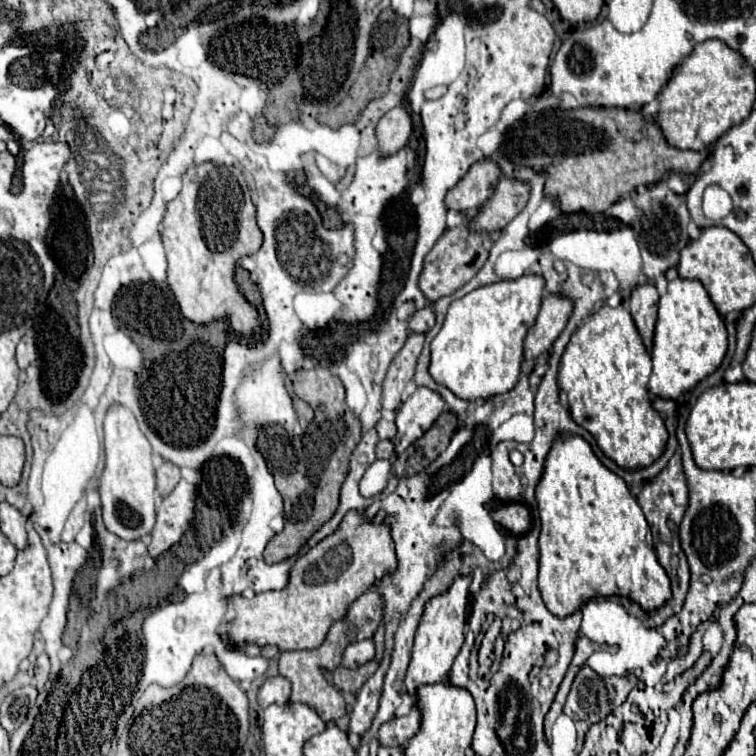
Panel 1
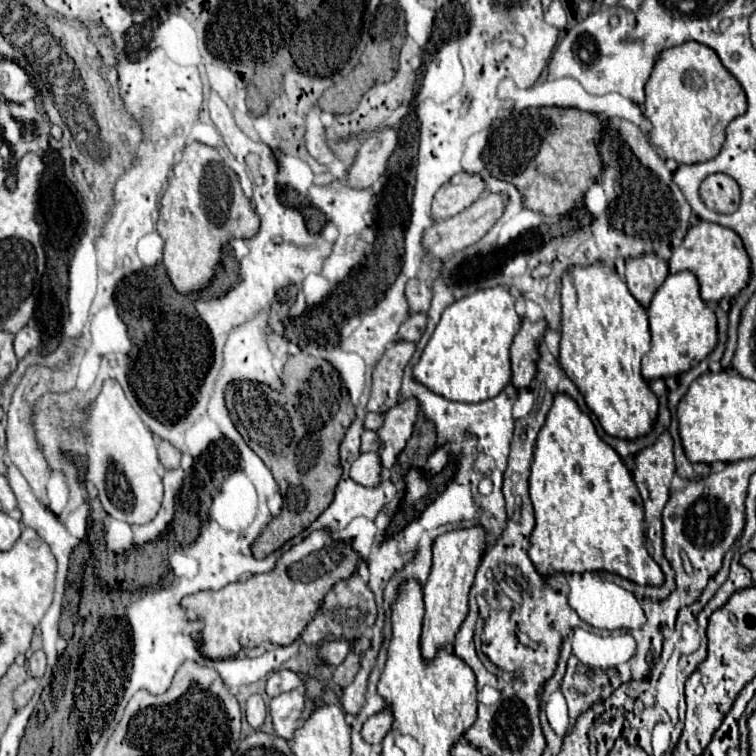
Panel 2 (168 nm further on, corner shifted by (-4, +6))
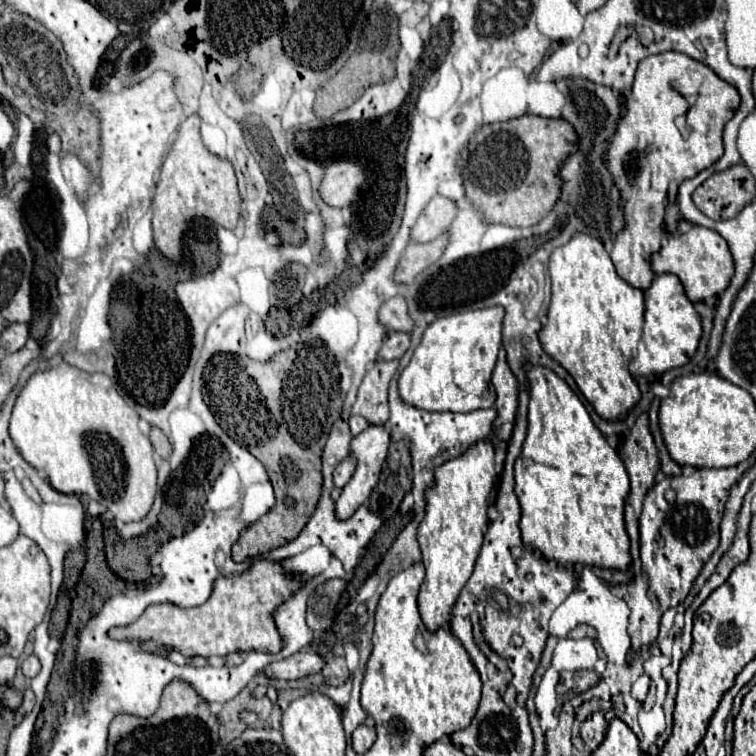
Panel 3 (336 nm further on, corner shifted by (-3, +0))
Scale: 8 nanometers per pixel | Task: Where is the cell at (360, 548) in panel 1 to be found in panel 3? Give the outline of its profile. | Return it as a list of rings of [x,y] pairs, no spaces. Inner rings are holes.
[[[254,560],[240,576],[220,576],[214,580],[210,598],[196,608],[178,608],[174,604],[152,604],[130,626],[112,628],[108,636],[112,640],[156,640],[162,646],[182,652],[184,656],[228,656],[236,650],[260,650],[276,654],[282,648],[282,640],[272,620],[272,612],[288,596],[292,596],[302,582],[294,580],[280,570],[278,562]]]

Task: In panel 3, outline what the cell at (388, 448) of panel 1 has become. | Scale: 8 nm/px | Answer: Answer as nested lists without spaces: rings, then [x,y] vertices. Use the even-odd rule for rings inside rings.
[[[348,456],[348,458],[344,458],[344,462],[340,462],[340,466],[336,466],[336,470],[334,470],[334,486],[336,486],[336,488],[344,488],[352,474],[354,474],[354,460]]]

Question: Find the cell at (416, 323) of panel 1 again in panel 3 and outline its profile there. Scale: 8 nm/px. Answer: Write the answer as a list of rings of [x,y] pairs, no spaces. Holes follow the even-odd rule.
[[[394,332],[384,340],[384,344],[382,344],[380,352],[378,352],[378,358],[382,358],[382,360],[398,360],[408,350],[408,346],[410,346],[410,334]]]

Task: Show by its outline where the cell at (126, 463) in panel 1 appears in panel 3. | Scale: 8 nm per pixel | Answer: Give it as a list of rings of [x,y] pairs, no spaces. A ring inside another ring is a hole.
[[[66,362],[34,372],[16,396],[8,432],[20,456],[38,472],[44,472],[58,492],[86,494],[122,522],[142,520],[150,512],[156,496],[154,450],[138,428],[136,410],[124,402],[106,374],[88,374]]]

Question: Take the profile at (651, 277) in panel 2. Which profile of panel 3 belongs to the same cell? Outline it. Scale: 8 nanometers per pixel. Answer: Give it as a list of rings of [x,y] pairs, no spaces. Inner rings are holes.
[[[662,52],[662,54],[654,54],[648,56],[644,60],[640,60],[638,70],[636,70],[636,78],[632,84],[630,94],[624,100],[624,112],[620,114],[620,118],[616,120],[616,128],[614,128],[614,136],[606,148],[606,152],[602,154],[602,160],[610,172],[610,176],[614,178],[614,184],[620,190],[622,196],[622,216],[624,216],[624,228],[620,234],[616,234],[614,248],[610,252],[612,262],[616,266],[616,272],[630,282],[632,286],[646,290],[654,278],[652,270],[650,270],[650,254],[654,254],[656,250],[660,250],[662,244],[662,236],[664,236],[664,208],[666,208],[666,200],[668,200],[668,186],[670,182],[682,184],[684,180],[694,178],[698,172],[706,170],[708,166],[712,166],[722,154],[722,130],[724,124],[734,116],[736,108],[740,104],[740,94],[734,86],[730,86],[728,82],[720,80],[708,66],[704,66],[702,62],[682,54],[682,52]],[[690,94],[698,94],[698,100],[690,105],[687,99]],[[686,114],[688,126],[692,128],[690,138],[682,138],[674,118]]]

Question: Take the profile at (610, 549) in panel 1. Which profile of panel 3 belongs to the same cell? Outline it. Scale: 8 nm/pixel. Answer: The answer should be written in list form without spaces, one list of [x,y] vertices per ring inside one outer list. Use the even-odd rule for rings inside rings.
[[[526,364],[524,366],[526,378],[528,378],[528,388],[530,388],[530,402],[528,402],[528,430],[526,430],[526,440],[522,444],[522,452],[516,458],[514,464],[514,476],[516,476],[516,496],[522,508],[522,516],[520,516],[520,532],[522,532],[522,542],[530,548],[540,550],[548,560],[556,560],[560,564],[584,564],[584,566],[602,566],[602,568],[618,568],[618,570],[626,570],[632,562],[630,558],[630,540],[628,534],[624,530],[624,502],[628,496],[628,472],[624,470],[624,462],[622,458],[616,454],[616,450],[606,442],[604,434],[594,426],[588,410],[584,408],[584,404],[580,402],[580,398],[574,394],[574,390],[560,378],[556,376],[552,370],[548,370],[546,366],[534,366],[534,364]]]

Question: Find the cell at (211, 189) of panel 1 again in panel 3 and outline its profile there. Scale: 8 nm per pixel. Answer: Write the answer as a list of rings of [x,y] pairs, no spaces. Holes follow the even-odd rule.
[[[192,114],[180,124],[178,136],[164,158],[156,184],[156,196],[152,200],[154,244],[166,258],[174,262],[182,258],[182,234],[186,230],[186,222],[196,216],[210,218],[220,226],[234,230],[240,220],[240,194],[232,164],[212,154],[204,142],[200,142],[200,116]]]

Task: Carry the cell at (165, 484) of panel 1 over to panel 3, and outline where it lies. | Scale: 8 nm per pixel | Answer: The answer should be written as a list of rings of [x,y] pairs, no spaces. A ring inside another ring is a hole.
[[[152,426],[152,430],[150,430],[150,442],[152,442],[152,446],[154,446],[154,450],[156,450],[158,456],[162,456],[162,458],[168,458],[170,456],[172,446],[168,442],[168,436],[160,428]]]

